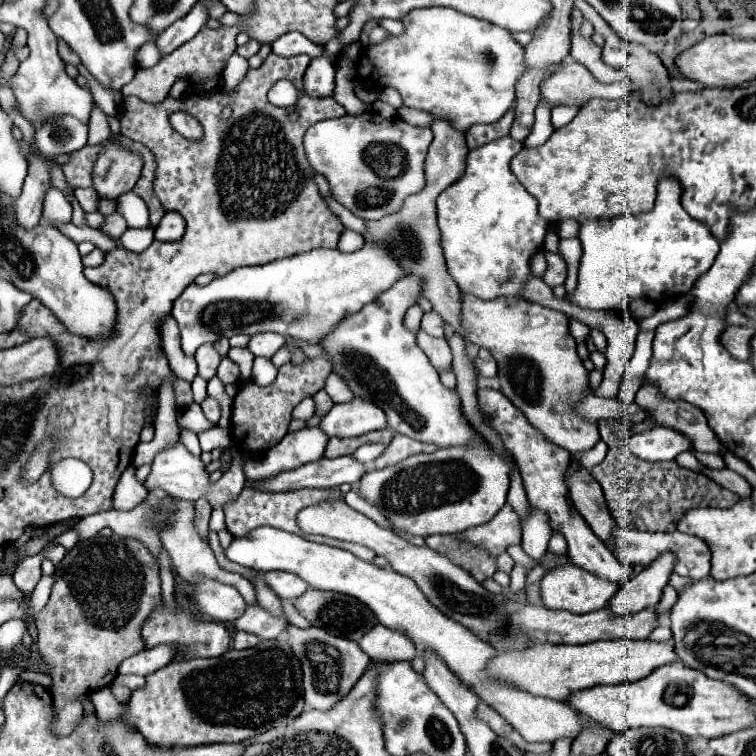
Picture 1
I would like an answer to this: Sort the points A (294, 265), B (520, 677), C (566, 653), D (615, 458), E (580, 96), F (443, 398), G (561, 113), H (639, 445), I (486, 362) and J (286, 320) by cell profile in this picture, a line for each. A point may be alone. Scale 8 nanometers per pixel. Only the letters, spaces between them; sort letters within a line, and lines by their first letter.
A J
B C
D
E
F
G
H
I

